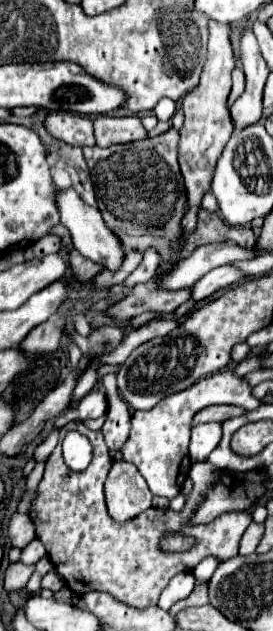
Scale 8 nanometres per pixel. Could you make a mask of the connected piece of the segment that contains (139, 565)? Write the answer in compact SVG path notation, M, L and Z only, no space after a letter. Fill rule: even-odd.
M70 421L68 425L62 427L60 441L50 459L46 461L44 479L38 485L38 495L30 509L30 517L32 523L36 525L38 539L44 543L56 573L64 579L66 587L76 597L82 597L84 593L90 591L104 591L110 593L120 603L126 603L128 607L146 609L158 603L162 589L174 575L194 571L194 567L206 557L216 557L218 563L222 563L238 555L238 543L242 533L246 531L246 525L252 523L252 513L230 511L220 515L216 521L208 525L186 525L194 517L200 503L206 499L208 489L216 485L220 473L218 467L214 467L212 463L196 463L190 467L192 491L182 511L150 507L132 521L124 523L112 521L104 505L104 477L108 475L110 467L112 461L102 431L92 431L84 423ZM70 429L84 433L94 447L94 459L90 467L80 473L68 469L62 459L62 439ZM166 527L178 527L182 533L184 527L188 527L184 535L194 535L198 541L196 547L184 553L162 553L158 549L158 543Z

